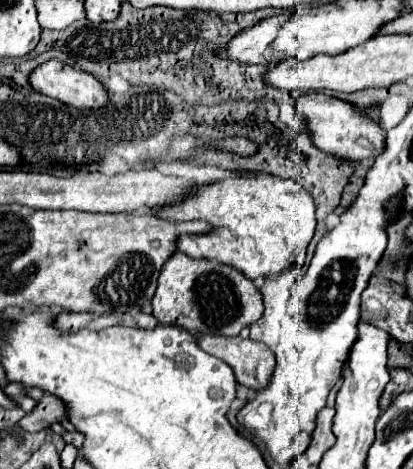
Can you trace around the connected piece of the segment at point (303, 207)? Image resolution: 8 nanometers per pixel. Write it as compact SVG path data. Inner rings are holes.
M238 172L238 176L230 176L224 180L200 184L200 190L192 194L192 198L184 198L180 206L168 206L168 210L150 210L152 214L166 220L204 220L212 224L212 232L208 234L184 234L178 238L178 250L188 254L190 258L210 258L222 264L230 264L238 268L246 278L254 280L256 276L274 276L296 262L302 260L308 242L314 236L316 228L316 206L304 188L298 186L292 178L278 178L272 174L256 174L256 172Z

